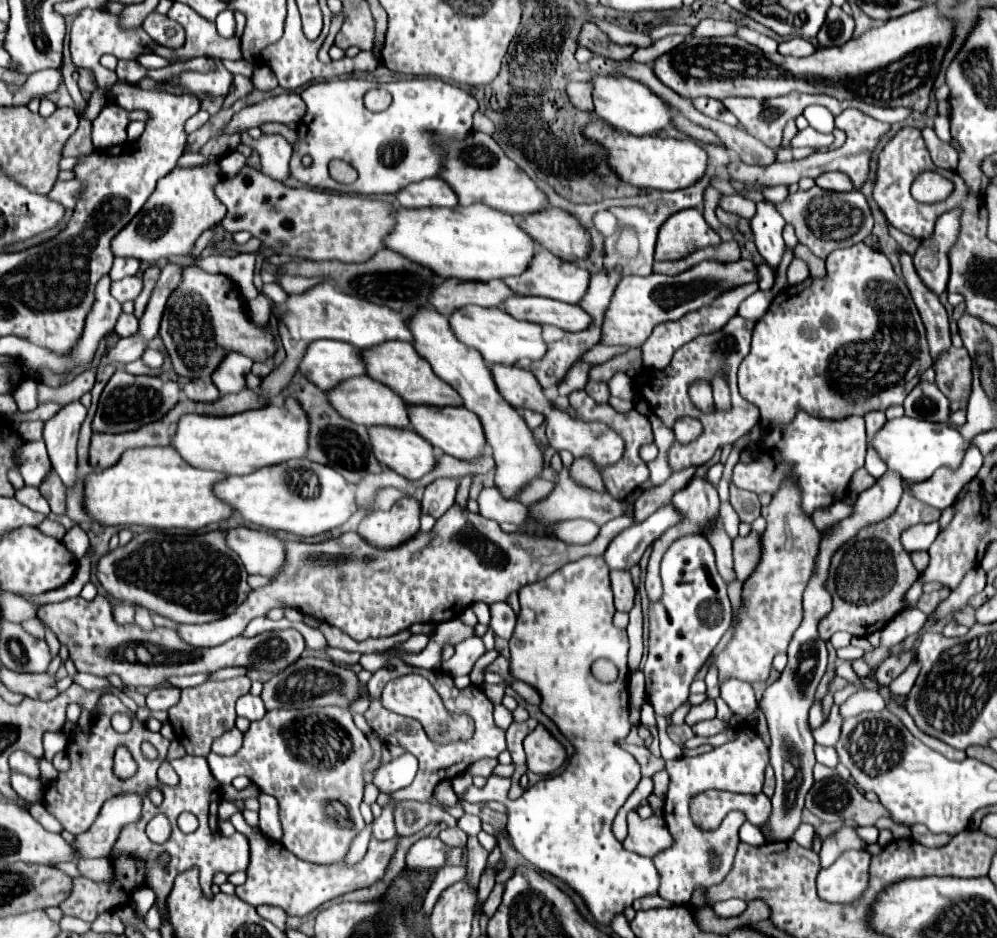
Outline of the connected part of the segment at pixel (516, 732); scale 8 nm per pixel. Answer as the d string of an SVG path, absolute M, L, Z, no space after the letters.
M528 718L526 722L512 722L510 728L506 730L506 744L508 744L508 750L512 754L512 760L516 766L524 764L526 762L526 754L524 754L524 748L522 748L522 740L536 728L536 720L534 718Z

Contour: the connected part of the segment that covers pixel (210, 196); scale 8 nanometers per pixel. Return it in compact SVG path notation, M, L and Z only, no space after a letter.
M218 162L198 168L174 168L156 184L156 190L128 228L124 228L124 232L112 240L114 256L158 262L160 258L172 254L190 254L200 234L216 226L226 214L224 204L220 204L212 192L216 180L220 180Z

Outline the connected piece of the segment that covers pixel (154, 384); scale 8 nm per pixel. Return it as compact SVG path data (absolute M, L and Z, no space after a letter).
M116 370L106 388L102 390L92 430L118 434L136 430L144 424L150 424L152 420L160 420L178 402L178 394L180 386L172 380L162 380L156 376L134 376L126 370Z

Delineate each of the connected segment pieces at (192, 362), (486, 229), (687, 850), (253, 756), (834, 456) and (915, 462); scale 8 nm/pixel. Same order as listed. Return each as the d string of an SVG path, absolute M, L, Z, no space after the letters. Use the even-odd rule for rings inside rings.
M196 266L182 272L182 282L170 294L160 338L164 340L174 370L188 378L210 376L228 352L242 352L254 362L266 360L276 352L270 328L262 330L246 316L236 284L222 274L208 274Z
M484 204L454 208L402 208L394 210L394 228L384 246L400 256L430 268L436 276L488 282L518 276L536 254L536 242L518 226L516 218Z
M742 722L736 728L736 738L726 742L724 746L714 748L708 754L700 756L682 756L678 760L666 762L666 772L670 776L670 790L664 802L664 822L668 830L672 832L672 846L662 850L652 858L658 874L660 874L660 888L658 896L664 900L670 900L674 904L688 904L692 898L692 892L702 884L704 888L720 884L724 876L732 870L736 846L740 842L738 828L746 822L742 812L728 812L720 828L712 832L704 832L696 828L696 824L690 818L690 798L696 792L704 792L710 788L716 790L728 790L738 794L760 794L764 786L764 770L768 766L768 746L760 732ZM710 852L716 852L720 856L720 866L712 868L710 864Z
M322 706L304 710L270 710L262 720L250 722L250 728L244 732L244 744L236 754L220 756L210 752L206 760L222 786L230 784L236 776L248 776L262 792L272 794L278 800L282 824L280 842L286 850L306 862L334 864L346 858L352 840L366 826L358 806L364 788L362 768L370 756L372 748L366 736L356 728L352 714L340 706Z
M806 412L786 424L770 430L762 444L760 456L750 464L736 464L732 482L744 490L762 494L774 494L782 480L786 480L786 466L794 464L794 478L802 488L802 510L812 514L818 508L826 508L844 498L848 492L850 478L864 466L866 456L866 428L862 416L846 416L840 420L816 418Z
M908 416L888 420L884 424L884 428L880 428L872 438L872 448L886 462L888 470L900 474L902 480L912 480L912 482L928 480L928 476L932 476L932 472L936 472L936 468L940 468L940 466L956 468L956 464L960 464L968 444L972 444L972 442L964 440L948 424L916 420L916 418L908 418Z

